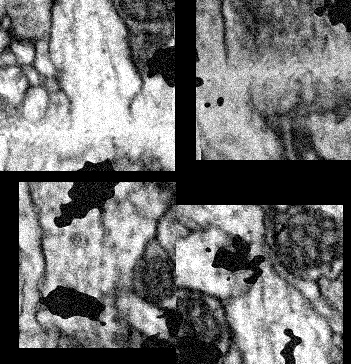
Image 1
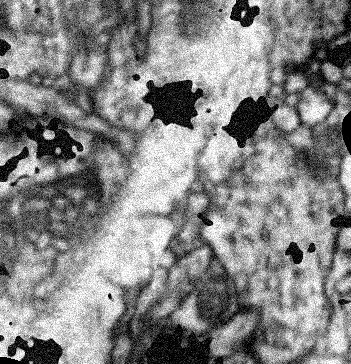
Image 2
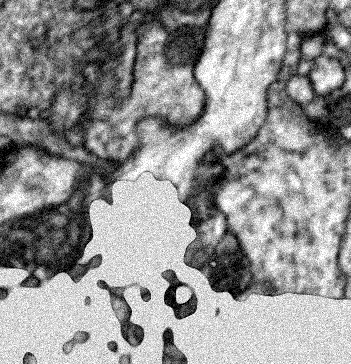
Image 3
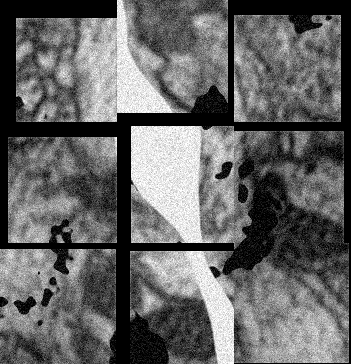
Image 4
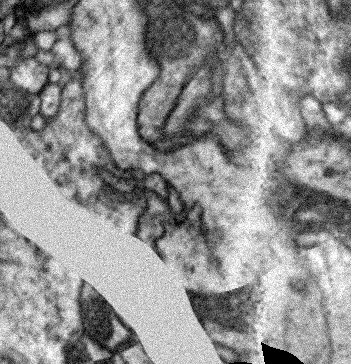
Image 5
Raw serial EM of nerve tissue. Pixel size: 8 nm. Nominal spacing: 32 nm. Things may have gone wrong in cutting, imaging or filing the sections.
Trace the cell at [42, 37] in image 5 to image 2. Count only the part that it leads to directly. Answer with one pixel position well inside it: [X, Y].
[295, 81]

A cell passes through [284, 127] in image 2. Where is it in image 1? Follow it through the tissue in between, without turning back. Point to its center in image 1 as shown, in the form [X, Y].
[36, 103]

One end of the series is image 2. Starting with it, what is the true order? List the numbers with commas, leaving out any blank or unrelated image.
2, 3, 1, 4, 5

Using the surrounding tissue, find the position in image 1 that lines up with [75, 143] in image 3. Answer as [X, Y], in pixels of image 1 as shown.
[309, 97]

